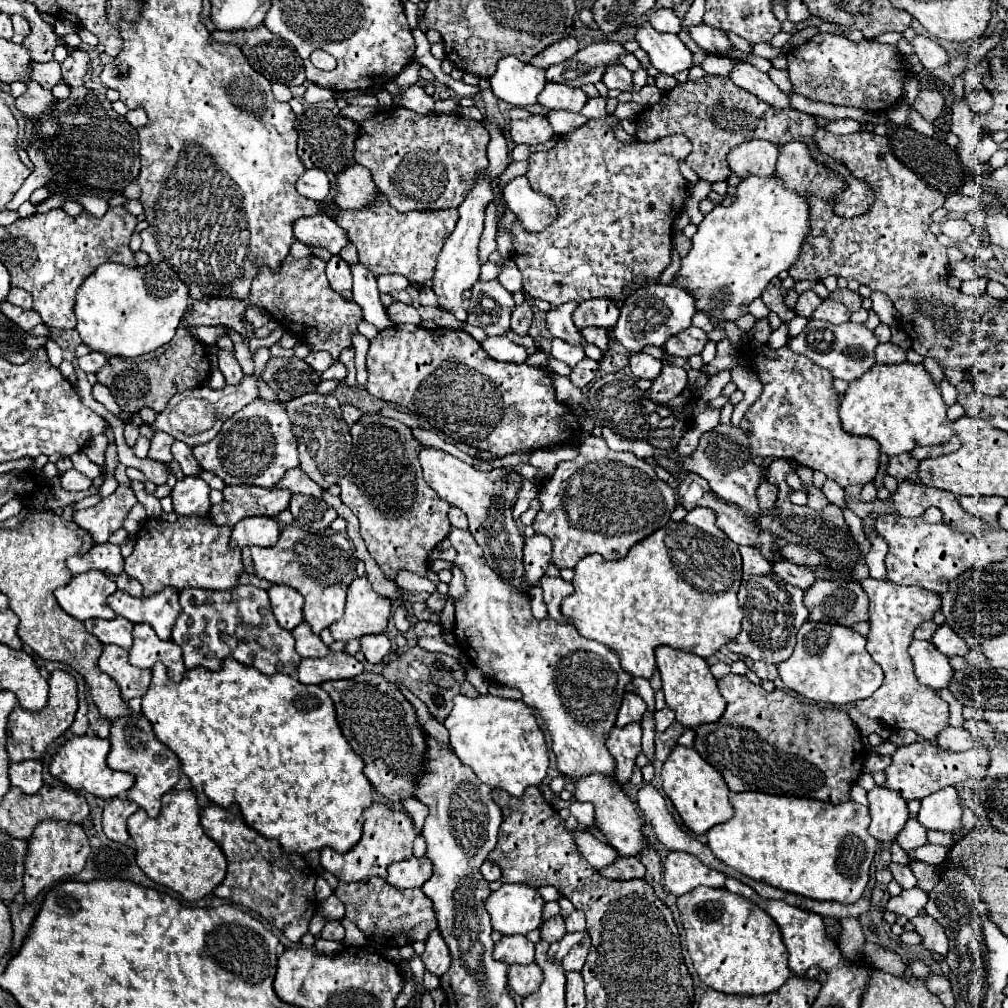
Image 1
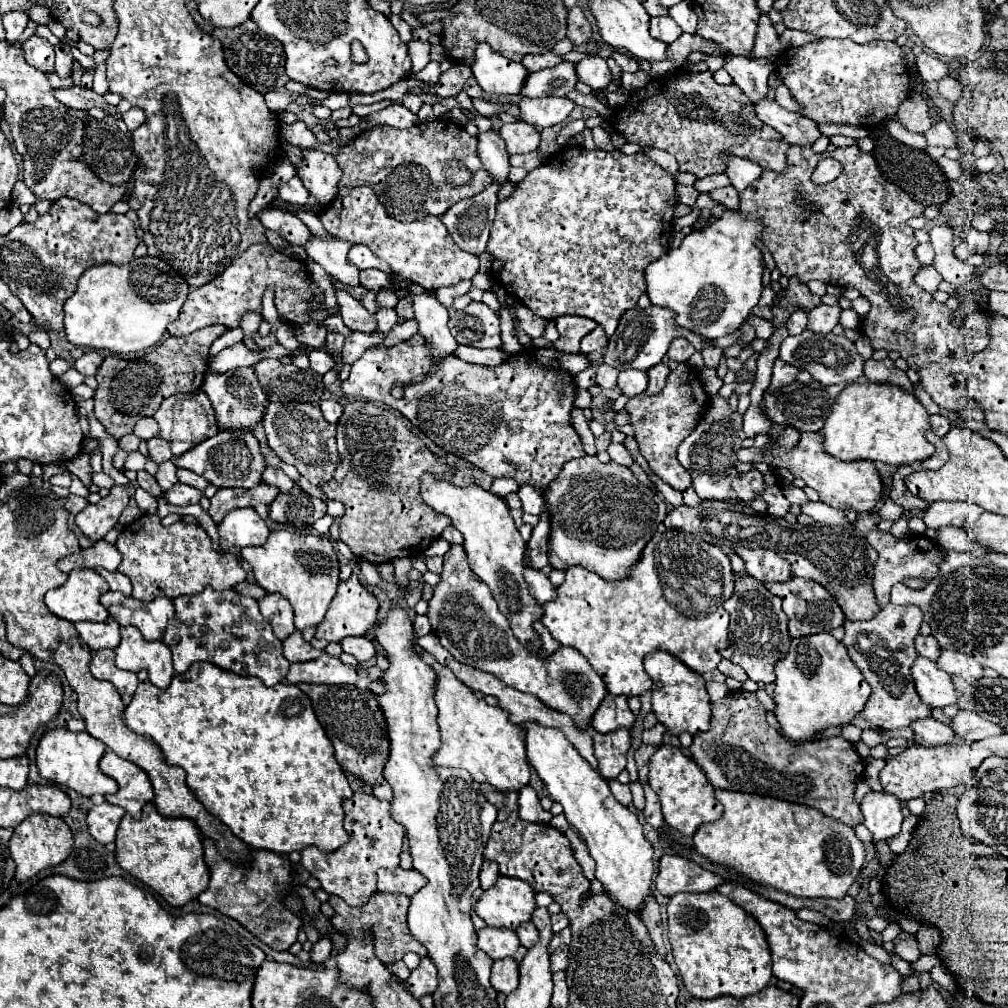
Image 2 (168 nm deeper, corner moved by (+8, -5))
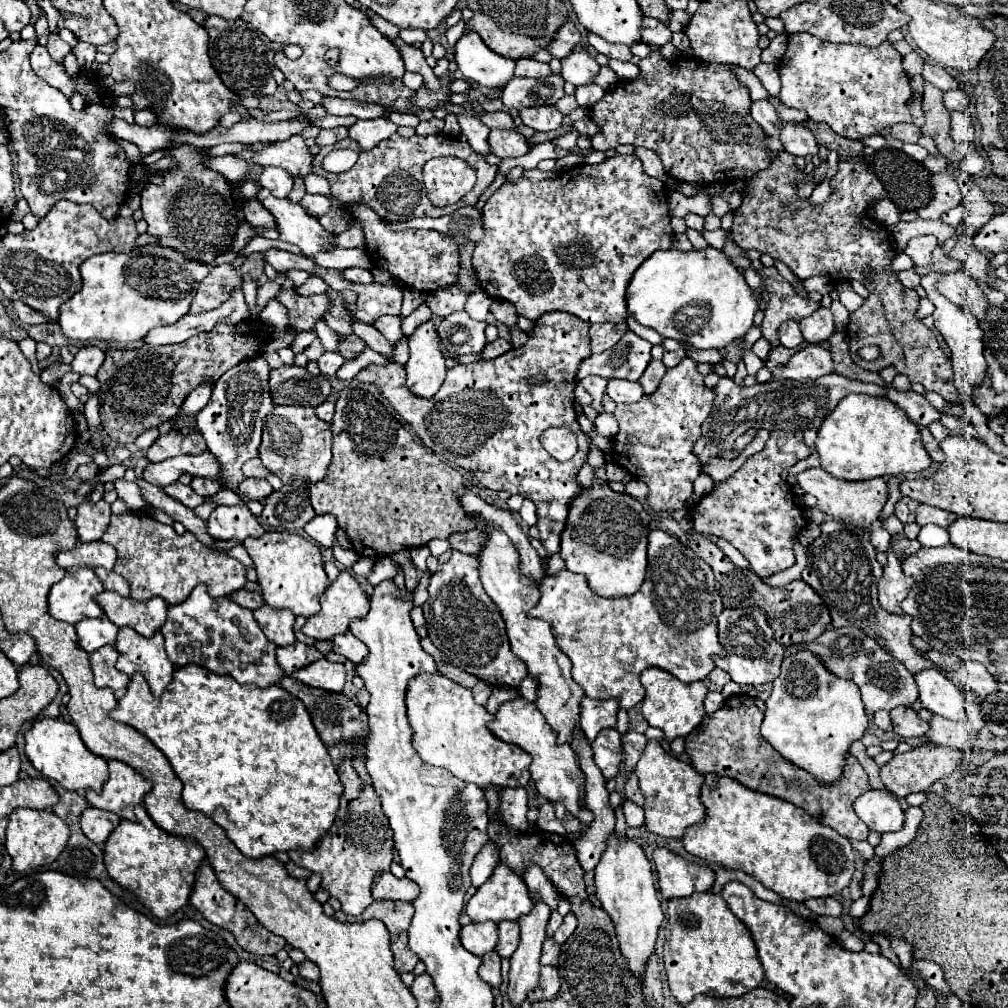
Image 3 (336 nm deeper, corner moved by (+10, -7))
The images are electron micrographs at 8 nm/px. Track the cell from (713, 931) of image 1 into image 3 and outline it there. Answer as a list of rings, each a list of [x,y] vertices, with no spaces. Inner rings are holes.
[[[696,892],[686,898],[672,898],[668,902],[668,924],[664,932],[666,980],[680,1004],[692,1002],[698,994],[738,998],[762,984],[764,968],[750,930],[730,912],[718,894]]]

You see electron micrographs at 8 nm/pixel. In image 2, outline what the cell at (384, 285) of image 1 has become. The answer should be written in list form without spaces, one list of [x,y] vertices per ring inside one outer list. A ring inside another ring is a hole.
[[[362,270],[362,272],[360,272],[360,282],[362,282],[364,288],[376,290],[376,288],[388,284],[388,282],[390,282],[390,276],[384,274],[382,270]]]

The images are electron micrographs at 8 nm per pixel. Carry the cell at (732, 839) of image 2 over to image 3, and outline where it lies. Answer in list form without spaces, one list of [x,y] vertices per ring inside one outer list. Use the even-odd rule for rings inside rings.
[[[716,774],[704,776],[702,802],[706,806],[706,820],[684,832],[684,848],[692,856],[742,870],[754,876],[764,888],[796,902],[836,896],[850,884],[854,876],[850,840],[808,818],[798,806],[752,792],[740,782]]]

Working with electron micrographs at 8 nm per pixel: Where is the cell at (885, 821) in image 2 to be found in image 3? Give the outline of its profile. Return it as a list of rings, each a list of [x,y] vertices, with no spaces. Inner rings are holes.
[[[868,790],[854,802],[856,814],[874,832],[898,832],[904,824],[904,812],[898,798],[888,790]]]

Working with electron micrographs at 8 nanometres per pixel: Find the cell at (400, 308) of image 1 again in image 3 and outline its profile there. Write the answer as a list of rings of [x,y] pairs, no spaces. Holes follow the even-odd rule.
[[[380,316],[374,326],[388,338],[388,342],[396,344],[402,338],[402,330],[400,330],[400,316]]]

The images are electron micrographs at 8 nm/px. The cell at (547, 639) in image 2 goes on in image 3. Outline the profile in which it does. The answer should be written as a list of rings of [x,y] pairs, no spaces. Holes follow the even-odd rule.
[[[526,677],[519,686],[520,695],[530,702],[537,698],[538,683],[535,679]]]

